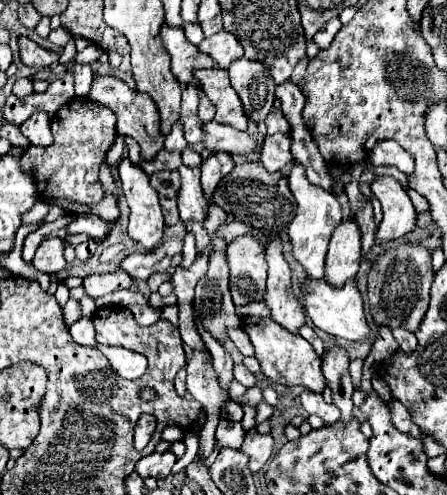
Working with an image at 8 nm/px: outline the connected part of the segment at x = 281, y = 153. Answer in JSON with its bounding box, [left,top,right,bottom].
[260,134,292,172]

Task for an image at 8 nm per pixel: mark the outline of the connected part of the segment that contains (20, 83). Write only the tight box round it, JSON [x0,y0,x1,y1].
[12,78,34,96]

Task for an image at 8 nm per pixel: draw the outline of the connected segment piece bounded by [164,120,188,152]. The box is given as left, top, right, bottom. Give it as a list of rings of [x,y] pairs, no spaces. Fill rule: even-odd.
[[[180,120],[172,126],[172,132],[166,136],[164,148],[166,148],[166,150],[180,150],[180,152],[182,152],[184,148],[188,148],[188,142],[186,142],[186,138],[184,138],[184,130],[182,130],[182,122],[180,122]]]

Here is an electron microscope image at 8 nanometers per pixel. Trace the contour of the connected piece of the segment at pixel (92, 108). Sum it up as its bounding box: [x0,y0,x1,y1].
[20,98,116,204]

